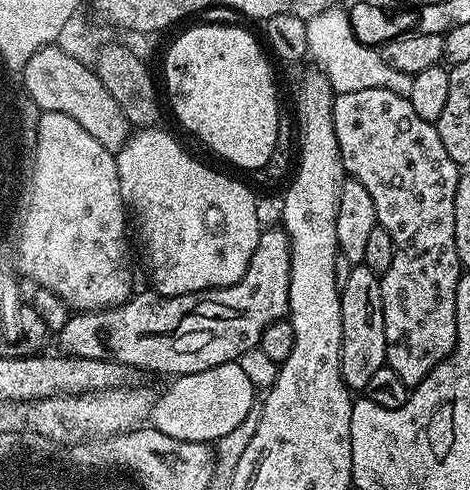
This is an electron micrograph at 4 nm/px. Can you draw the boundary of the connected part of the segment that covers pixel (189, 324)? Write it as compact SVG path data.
M282 228L264 229L259 235L259 247L249 260L249 268L241 280L220 290L202 290L196 294L169 296L148 292L132 293L120 306L109 306L105 310L84 310L75 312L57 332L59 346L68 358L85 360L109 360L117 364L132 366L135 370L146 372L156 370L159 374L178 376L204 372L226 362L233 362L245 352L256 349L261 340L261 332L269 324L282 322L288 317L289 272L291 271L291 245L287 232Z

